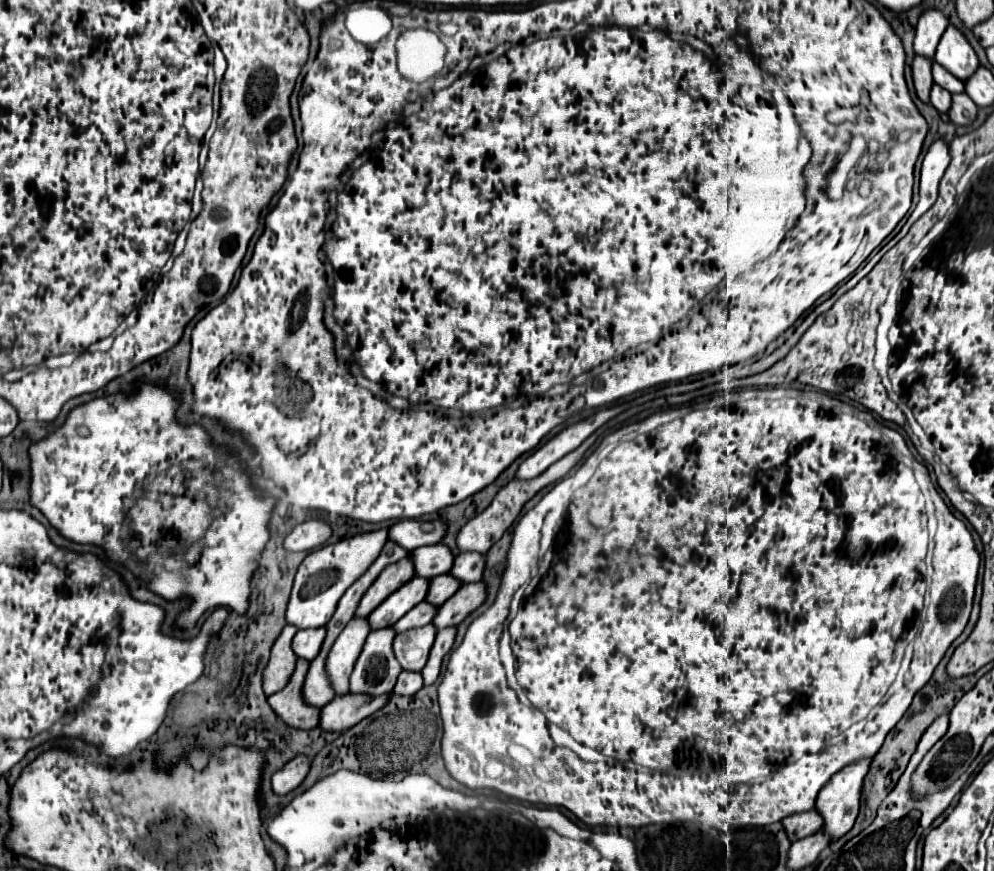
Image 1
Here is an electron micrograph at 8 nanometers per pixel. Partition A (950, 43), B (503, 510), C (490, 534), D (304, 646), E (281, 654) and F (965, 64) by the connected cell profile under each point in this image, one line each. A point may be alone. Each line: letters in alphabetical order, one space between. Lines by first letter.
A F
B C
D
E

